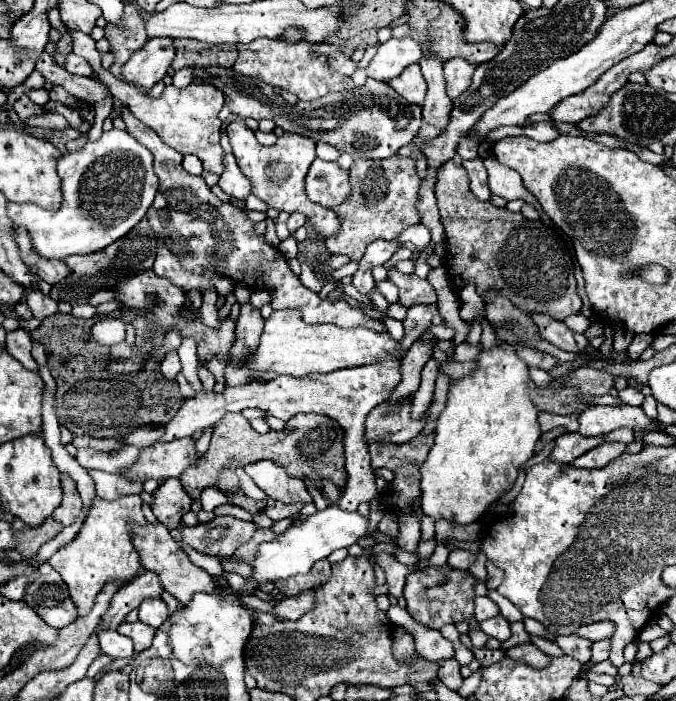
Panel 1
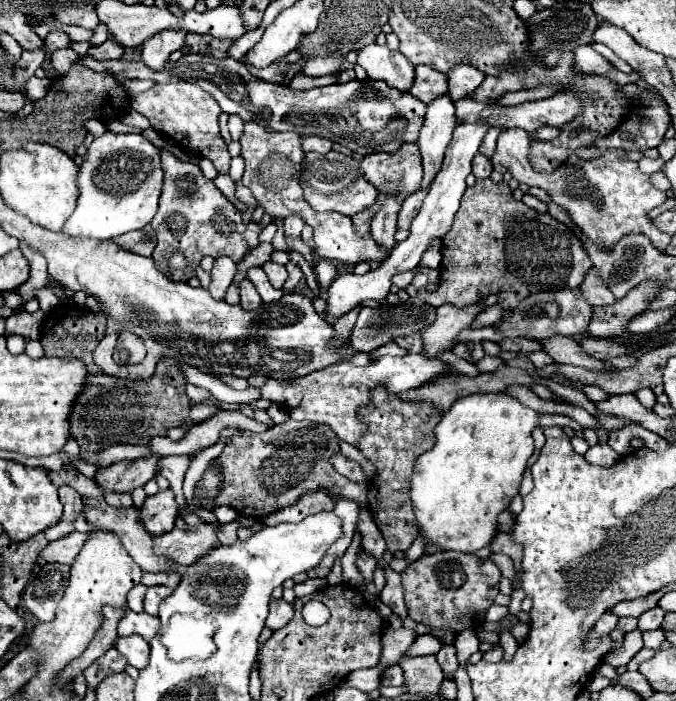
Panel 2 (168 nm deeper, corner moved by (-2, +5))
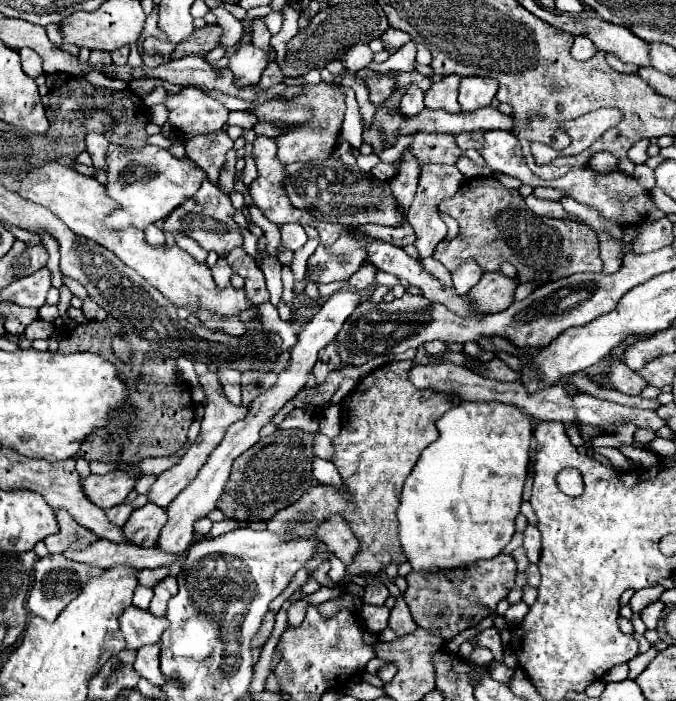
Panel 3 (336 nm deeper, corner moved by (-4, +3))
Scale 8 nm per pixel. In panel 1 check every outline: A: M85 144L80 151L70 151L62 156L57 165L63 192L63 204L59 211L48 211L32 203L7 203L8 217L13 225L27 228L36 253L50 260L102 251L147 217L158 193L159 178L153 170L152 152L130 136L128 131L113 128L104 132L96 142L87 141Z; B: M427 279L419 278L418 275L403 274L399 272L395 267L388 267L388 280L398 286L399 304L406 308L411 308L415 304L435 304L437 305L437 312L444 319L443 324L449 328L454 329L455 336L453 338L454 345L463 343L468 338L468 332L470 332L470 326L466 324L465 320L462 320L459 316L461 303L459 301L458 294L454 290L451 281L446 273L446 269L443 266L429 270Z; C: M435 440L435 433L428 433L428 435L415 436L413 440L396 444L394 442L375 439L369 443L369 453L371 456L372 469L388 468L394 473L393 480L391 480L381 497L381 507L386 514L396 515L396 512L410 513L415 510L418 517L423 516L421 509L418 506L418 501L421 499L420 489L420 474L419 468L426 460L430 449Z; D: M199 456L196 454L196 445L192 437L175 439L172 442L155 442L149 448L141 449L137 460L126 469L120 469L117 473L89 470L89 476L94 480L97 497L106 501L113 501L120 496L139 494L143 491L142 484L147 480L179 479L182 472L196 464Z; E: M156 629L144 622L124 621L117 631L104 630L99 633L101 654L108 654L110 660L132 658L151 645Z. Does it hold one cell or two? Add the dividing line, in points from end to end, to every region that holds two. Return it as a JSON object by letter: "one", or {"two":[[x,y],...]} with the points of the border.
{"A":"one","B":{"two":[[427,278],[436,294],[437,304]]},"C":"one","D":{"two":[[116,473],[125,479],[141,484]]},"E":{"two":[[116,631],[126,635],[132,641],[135,652]]}}

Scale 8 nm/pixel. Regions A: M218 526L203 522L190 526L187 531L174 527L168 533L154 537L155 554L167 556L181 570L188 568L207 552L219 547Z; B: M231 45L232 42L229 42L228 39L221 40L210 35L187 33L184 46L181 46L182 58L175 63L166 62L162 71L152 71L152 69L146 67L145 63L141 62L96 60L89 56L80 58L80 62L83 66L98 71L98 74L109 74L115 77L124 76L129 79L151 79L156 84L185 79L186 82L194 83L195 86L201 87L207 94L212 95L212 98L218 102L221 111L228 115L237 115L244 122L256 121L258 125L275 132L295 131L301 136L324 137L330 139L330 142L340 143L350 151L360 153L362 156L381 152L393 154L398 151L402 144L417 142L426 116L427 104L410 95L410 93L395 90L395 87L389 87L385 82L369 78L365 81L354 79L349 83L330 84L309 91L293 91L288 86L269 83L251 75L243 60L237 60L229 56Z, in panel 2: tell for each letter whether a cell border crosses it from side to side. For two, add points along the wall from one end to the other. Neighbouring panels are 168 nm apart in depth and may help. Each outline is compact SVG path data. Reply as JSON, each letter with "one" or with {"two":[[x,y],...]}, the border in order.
{"A":"one","B":{"two":[[183,54],[193,52],[217,57],[229,56]]}}

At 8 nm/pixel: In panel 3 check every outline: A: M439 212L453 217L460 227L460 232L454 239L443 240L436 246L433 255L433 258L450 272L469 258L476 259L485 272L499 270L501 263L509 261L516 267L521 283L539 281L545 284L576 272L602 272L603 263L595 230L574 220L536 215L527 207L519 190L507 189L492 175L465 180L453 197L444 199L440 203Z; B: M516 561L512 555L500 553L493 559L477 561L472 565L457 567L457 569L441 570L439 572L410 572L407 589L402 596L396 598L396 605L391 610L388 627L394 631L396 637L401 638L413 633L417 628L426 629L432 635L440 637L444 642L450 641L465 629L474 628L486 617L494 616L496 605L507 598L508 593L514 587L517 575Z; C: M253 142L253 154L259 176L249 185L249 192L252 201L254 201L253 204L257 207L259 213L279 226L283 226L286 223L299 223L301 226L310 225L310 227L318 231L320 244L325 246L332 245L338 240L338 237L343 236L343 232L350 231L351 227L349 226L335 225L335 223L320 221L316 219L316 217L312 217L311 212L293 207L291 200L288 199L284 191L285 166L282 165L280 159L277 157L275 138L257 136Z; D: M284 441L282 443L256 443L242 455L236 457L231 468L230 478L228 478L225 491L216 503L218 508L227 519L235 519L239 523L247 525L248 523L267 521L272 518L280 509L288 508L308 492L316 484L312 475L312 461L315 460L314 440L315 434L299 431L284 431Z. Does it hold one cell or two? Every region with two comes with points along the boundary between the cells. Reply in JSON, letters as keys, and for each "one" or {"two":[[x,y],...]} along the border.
{"A":"one","B":{"two":[[402,595],[409,608],[411,619],[417,627]]},"C":"one","D":"one"}

